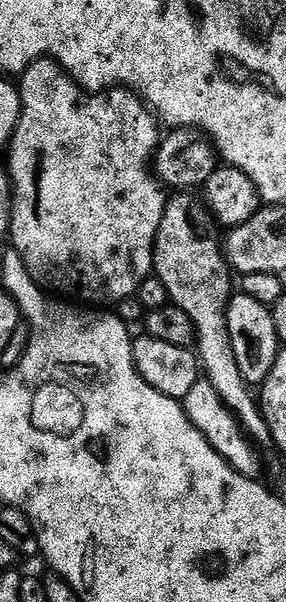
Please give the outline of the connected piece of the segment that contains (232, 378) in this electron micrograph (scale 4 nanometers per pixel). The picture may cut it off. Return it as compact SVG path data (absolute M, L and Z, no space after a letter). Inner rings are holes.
M175 193L168 198L155 238L153 275L168 291L174 308L185 312L194 323L197 358L202 374L217 389L235 418L243 424L248 436L266 440L267 423L263 419L260 404L256 396L255 399L251 396L252 388L241 377L241 369L237 369L237 357L233 357L229 341L227 307L231 304L233 294L233 272L225 258L221 235L219 239L220 232L211 212L193 196L191 193Z

